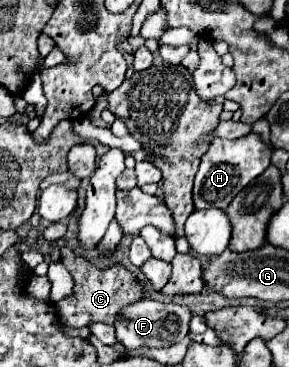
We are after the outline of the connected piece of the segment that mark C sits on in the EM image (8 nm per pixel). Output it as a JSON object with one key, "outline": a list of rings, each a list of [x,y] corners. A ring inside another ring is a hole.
{"outline":[[[61,247],[61,263],[65,265],[65,269],[71,273],[75,281],[73,293],[57,303],[57,313],[59,313],[61,323],[67,323],[71,327],[85,327],[93,321],[115,325],[117,313],[125,309],[125,305],[145,299],[143,285],[121,263],[115,263],[107,269],[99,269],[89,259],[81,259],[79,255],[75,255],[75,251],[69,247]]]}

